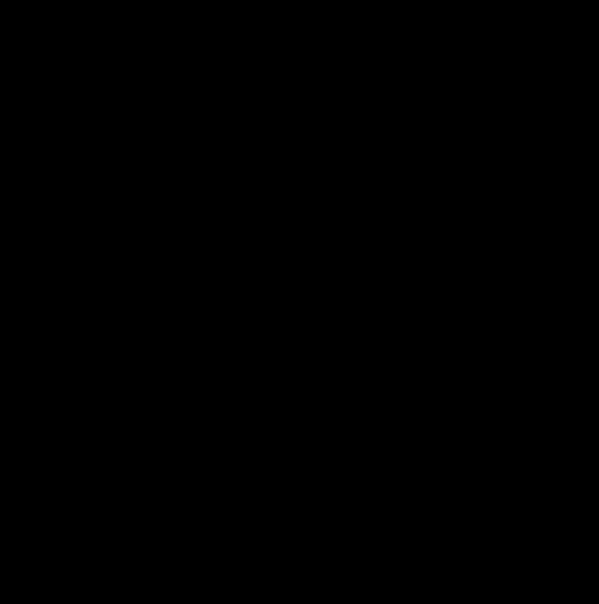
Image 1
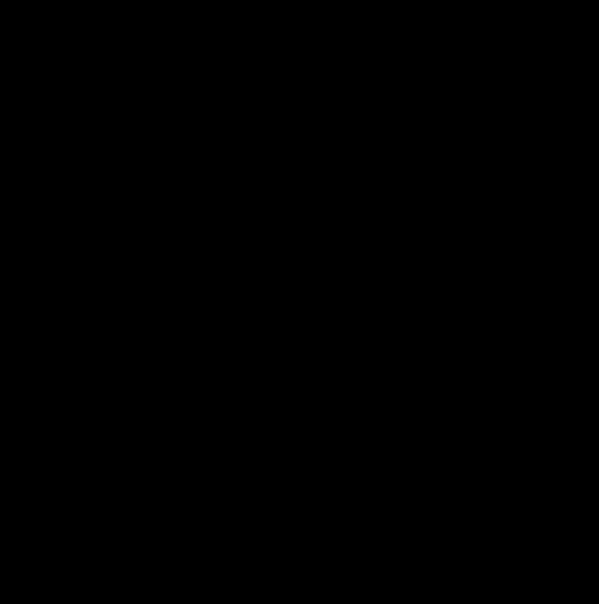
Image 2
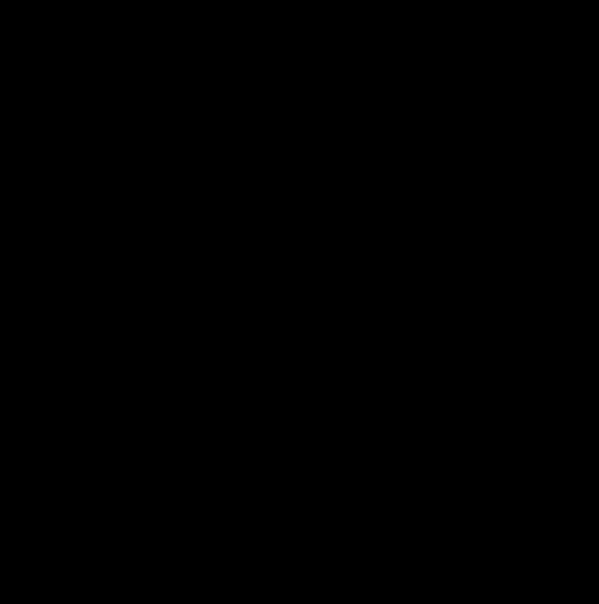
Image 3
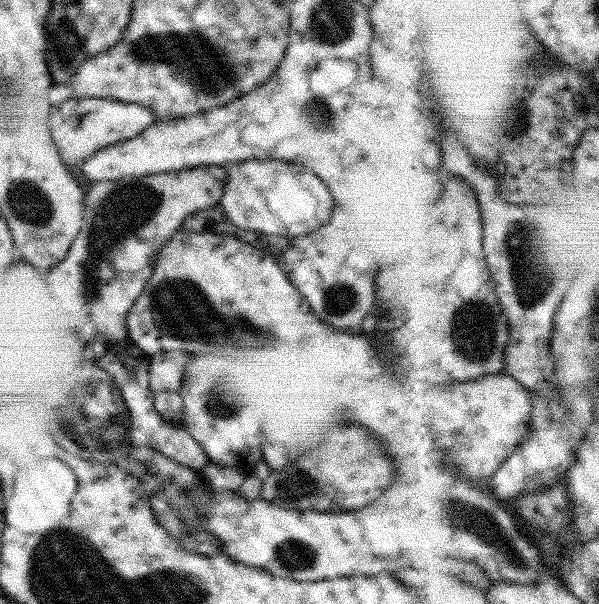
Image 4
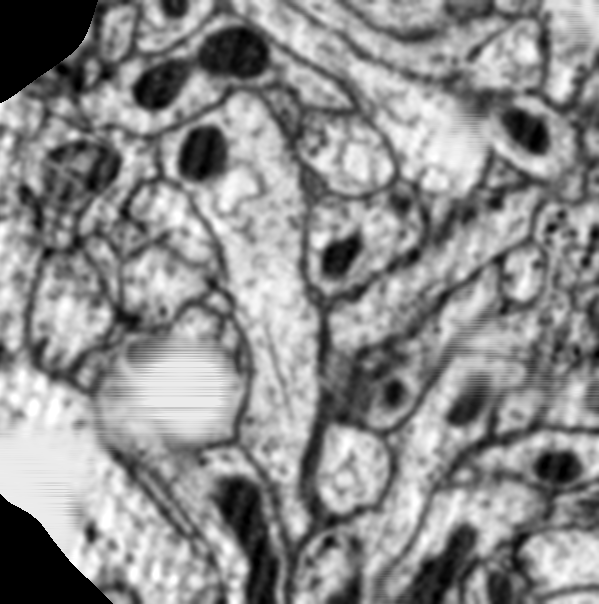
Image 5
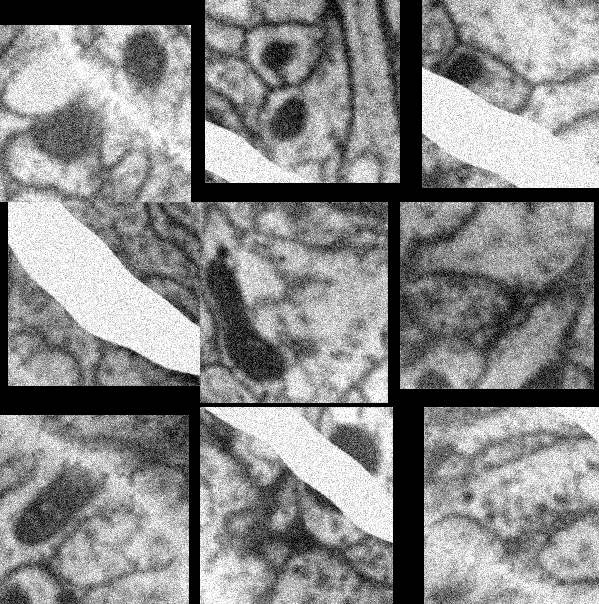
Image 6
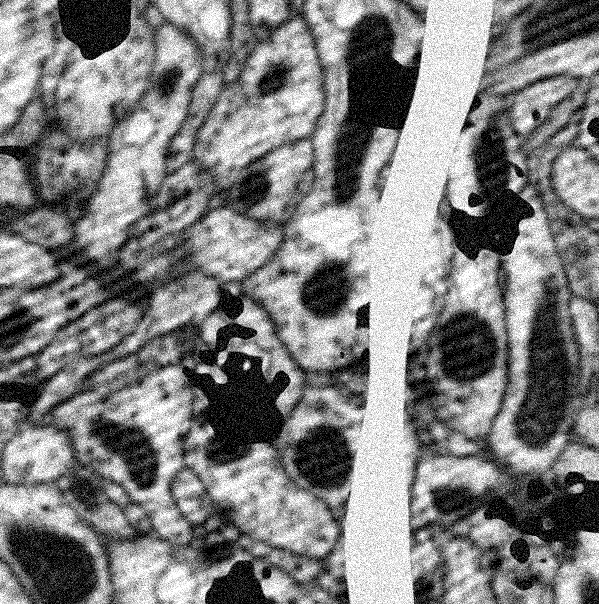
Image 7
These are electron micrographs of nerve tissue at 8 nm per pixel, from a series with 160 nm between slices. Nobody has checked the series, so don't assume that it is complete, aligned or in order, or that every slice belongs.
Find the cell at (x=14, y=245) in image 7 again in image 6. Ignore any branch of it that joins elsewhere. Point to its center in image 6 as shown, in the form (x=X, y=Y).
(x=312, y=121)

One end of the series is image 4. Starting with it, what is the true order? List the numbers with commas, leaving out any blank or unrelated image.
4, 5, 6, 7

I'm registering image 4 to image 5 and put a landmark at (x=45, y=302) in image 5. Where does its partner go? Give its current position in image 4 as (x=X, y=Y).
(x=165, y=517)

